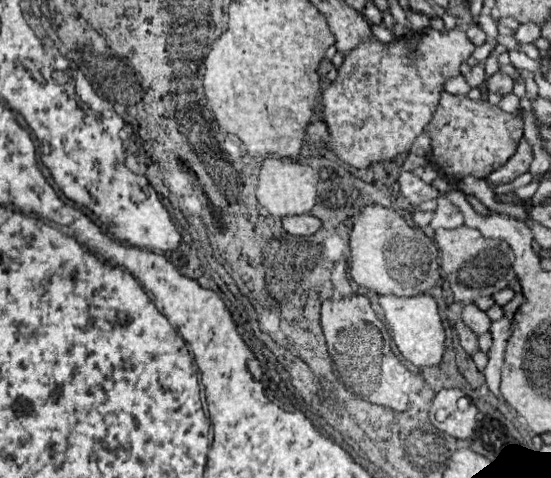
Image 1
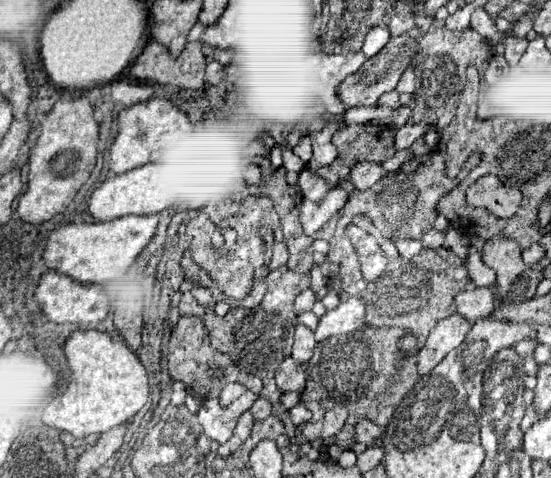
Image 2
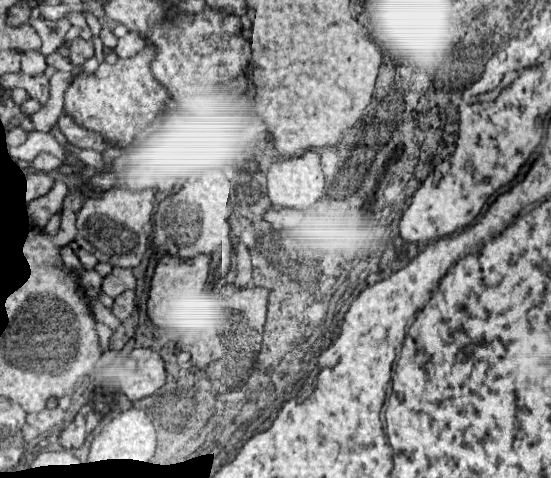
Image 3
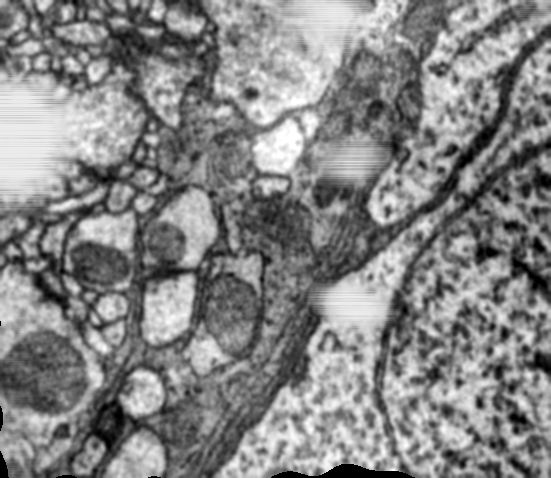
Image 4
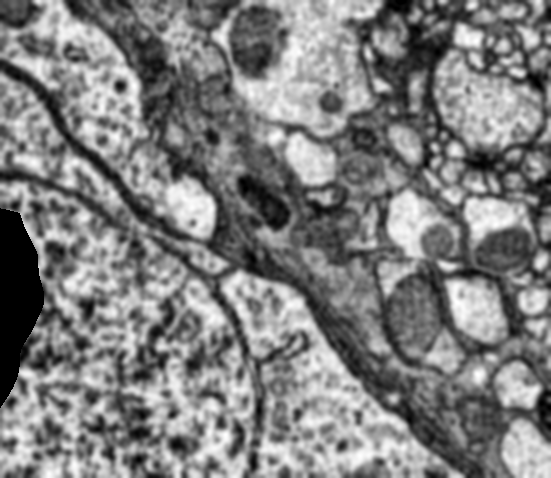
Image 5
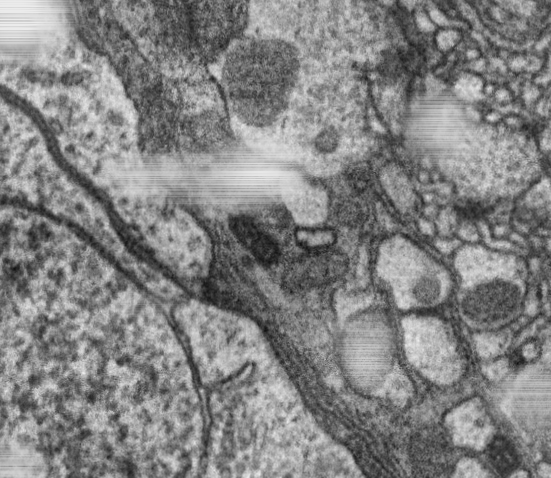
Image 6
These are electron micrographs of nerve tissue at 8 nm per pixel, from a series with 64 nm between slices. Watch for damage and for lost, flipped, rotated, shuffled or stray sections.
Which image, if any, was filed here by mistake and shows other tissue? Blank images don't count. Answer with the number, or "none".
2

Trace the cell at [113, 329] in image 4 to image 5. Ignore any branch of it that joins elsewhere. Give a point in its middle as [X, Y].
[536, 328]

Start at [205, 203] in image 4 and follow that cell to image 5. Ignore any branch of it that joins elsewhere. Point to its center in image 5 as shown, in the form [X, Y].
[424, 235]

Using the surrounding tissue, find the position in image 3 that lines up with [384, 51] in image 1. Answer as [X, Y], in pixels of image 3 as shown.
[200, 11]

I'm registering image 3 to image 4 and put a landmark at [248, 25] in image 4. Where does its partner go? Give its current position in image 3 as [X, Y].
[278, 55]

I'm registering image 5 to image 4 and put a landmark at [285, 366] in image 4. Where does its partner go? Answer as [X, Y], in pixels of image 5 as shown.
[348, 362]

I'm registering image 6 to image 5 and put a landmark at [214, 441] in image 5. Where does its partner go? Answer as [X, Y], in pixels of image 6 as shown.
[159, 467]

